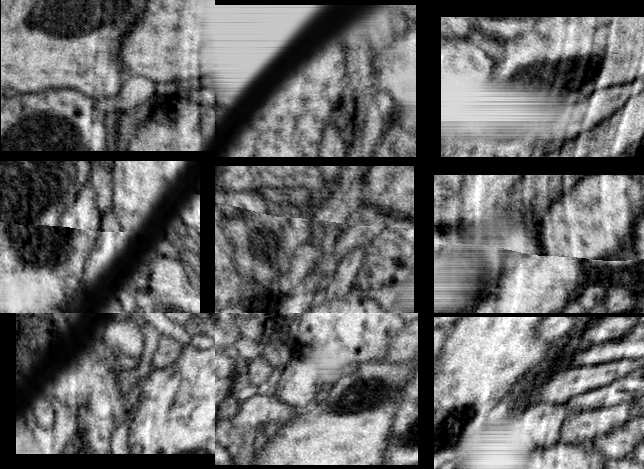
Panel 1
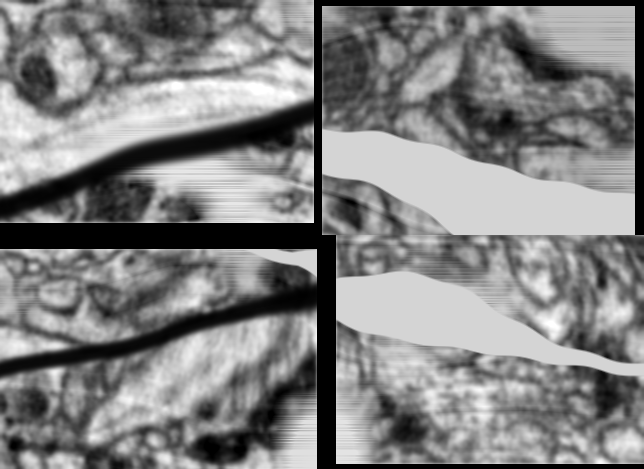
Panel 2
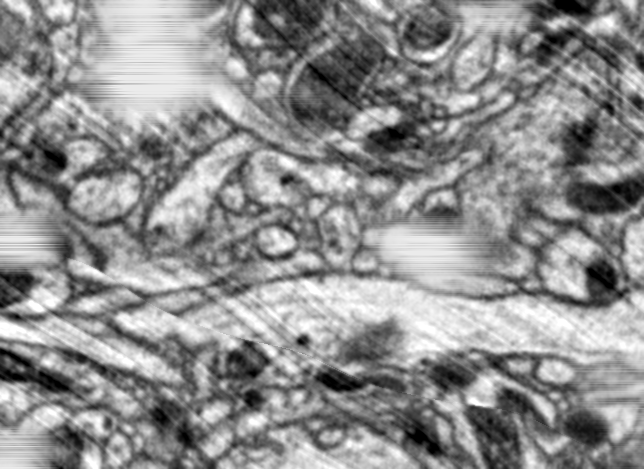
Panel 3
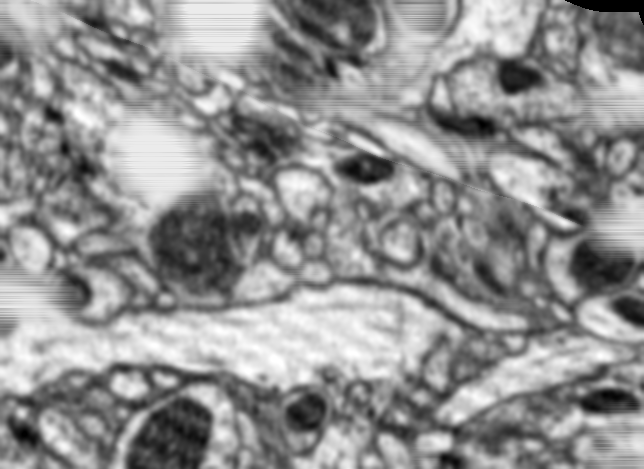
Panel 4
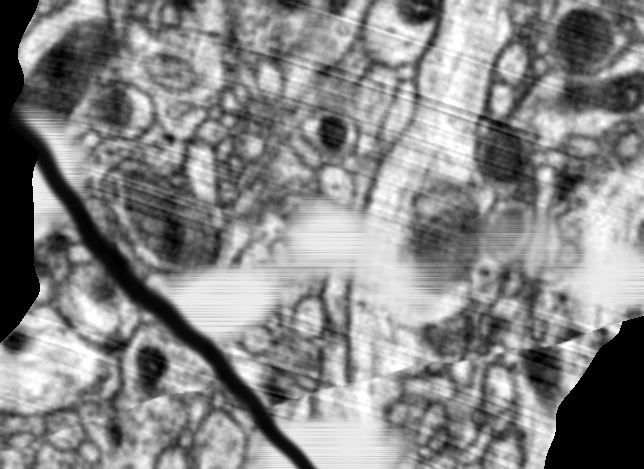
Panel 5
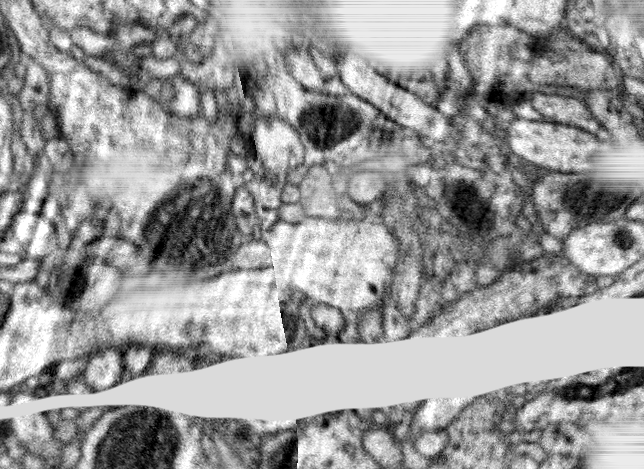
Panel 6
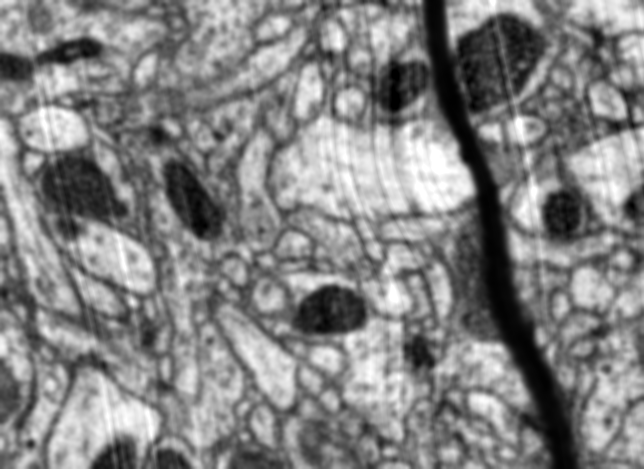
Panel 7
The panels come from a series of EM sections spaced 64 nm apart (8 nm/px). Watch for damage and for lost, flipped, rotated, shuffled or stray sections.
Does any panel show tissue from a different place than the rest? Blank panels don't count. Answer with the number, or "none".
1

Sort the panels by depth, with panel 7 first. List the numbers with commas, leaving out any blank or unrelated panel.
7, 6, 4, 2, 3, 5

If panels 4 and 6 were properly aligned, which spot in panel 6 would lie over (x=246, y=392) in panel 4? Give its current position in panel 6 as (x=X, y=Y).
(x=220, y=424)

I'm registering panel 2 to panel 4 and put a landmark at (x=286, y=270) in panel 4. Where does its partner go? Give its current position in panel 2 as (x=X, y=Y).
(x=271, y=36)

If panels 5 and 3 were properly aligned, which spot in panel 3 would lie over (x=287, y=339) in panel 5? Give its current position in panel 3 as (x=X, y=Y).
(x=243, y=223)

